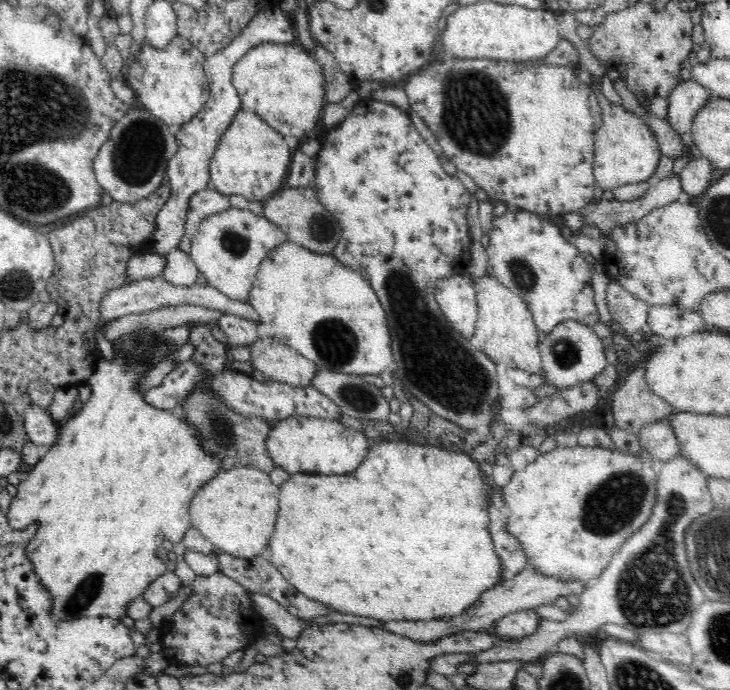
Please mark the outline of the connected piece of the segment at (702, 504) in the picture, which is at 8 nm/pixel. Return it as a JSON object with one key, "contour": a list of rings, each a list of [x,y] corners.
{"contour":[[[679,455],[670,461],[658,465],[657,476],[657,502],[651,512],[651,518],[634,535],[626,539],[626,542],[618,548],[606,570],[598,578],[592,580],[589,586],[579,595],[580,604],[576,608],[576,614],[568,615],[562,622],[541,619],[534,634],[524,636],[515,641],[500,642],[492,648],[479,652],[469,653],[476,662],[492,663],[496,661],[528,661],[534,662],[545,657],[548,653],[557,652],[559,642],[570,636],[587,636],[590,630],[595,631],[596,624],[619,624],[636,632],[674,632],[686,634],[690,624],[690,618],[694,610],[698,609],[705,601],[702,587],[698,585],[694,575],[690,572],[690,562],[686,553],[684,538],[687,529],[702,514],[708,514],[712,510],[713,501],[707,486],[708,478],[698,468],[694,467],[688,459]]]}

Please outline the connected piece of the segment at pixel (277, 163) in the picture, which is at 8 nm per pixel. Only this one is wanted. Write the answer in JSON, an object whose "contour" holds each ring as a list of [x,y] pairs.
{"contour":[[[239,111],[210,158],[210,182],[222,194],[240,194],[248,201],[263,202],[285,187],[295,144],[282,137],[254,112]]]}

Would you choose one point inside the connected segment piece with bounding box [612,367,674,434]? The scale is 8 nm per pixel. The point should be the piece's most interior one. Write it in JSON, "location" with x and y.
{"location":[634,404]}

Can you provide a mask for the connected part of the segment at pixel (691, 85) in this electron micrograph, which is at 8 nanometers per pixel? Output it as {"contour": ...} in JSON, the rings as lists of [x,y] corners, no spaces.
{"contour":[[[694,79],[680,80],[667,96],[667,121],[682,136],[688,137],[696,114],[710,100],[710,90]]]}

